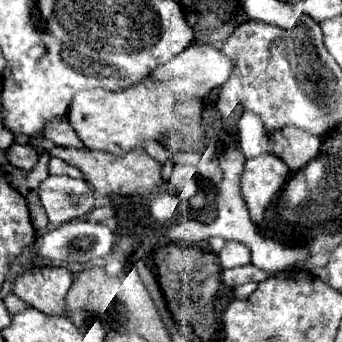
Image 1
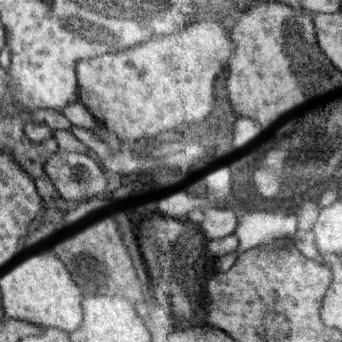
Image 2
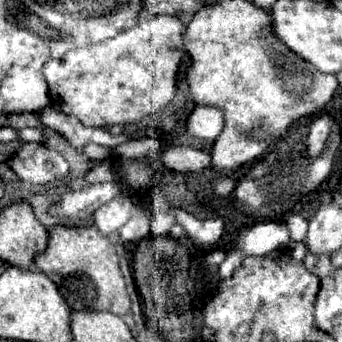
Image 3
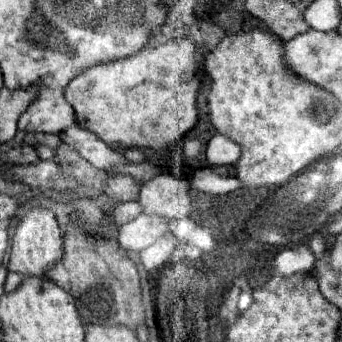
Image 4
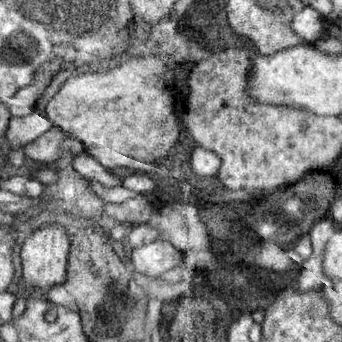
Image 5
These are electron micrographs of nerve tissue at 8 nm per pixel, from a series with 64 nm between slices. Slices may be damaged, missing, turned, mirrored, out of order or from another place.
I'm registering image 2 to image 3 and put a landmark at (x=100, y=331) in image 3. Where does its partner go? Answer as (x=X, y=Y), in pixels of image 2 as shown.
(x=107, y=311)

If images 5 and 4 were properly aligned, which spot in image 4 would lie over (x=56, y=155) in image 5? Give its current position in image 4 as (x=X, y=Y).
(x=48, y=127)

